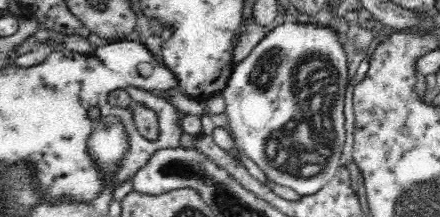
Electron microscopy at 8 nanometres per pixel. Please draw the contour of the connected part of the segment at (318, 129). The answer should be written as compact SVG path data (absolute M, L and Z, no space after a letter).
M287 19L284 23L278 25L275 29L265 34L263 38L253 46L249 56L242 60L238 65L234 65L233 72L228 80L228 85L221 91L226 109L224 113L228 117L230 124L230 135L236 145L253 160L257 166L264 172L264 176L273 180L275 184L287 186L295 190L301 197L308 197L323 189L328 182L337 174L337 169L341 166L341 154L345 146L345 116L343 115L343 106L345 106L345 90L351 78L348 70L348 55L345 52L344 45L339 42L339 36L335 30L317 26L317 24L291 23Z

